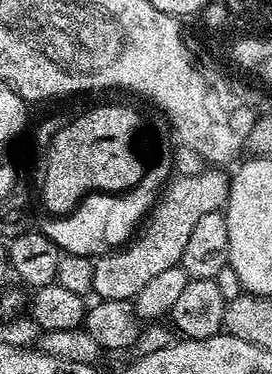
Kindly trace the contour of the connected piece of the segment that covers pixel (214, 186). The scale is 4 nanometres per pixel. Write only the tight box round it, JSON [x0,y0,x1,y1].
[92,169,230,300]

